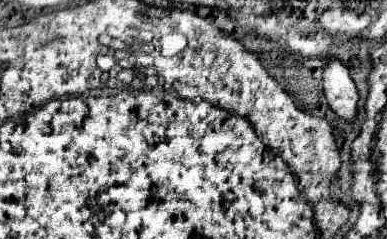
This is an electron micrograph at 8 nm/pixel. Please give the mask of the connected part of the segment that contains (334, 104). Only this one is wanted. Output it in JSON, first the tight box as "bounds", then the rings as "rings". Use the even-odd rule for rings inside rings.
{"bounds":[323,60,359,122],"rings":[[[329,60],[323,72],[323,92],[327,98],[327,104],[331,110],[341,116],[347,122],[357,120],[357,102],[359,92],[355,88],[355,82],[349,76],[349,70],[339,60]]]}

